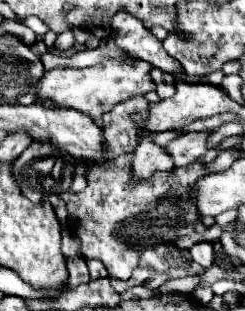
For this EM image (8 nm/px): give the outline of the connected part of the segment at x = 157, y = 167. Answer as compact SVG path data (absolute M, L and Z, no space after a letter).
M144 136L140 138L140 144L134 150L130 168L132 168L132 180L140 182L140 180L148 180L154 172L174 170L174 162L162 150L162 146L156 146L148 136Z

